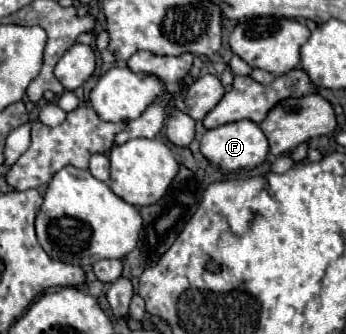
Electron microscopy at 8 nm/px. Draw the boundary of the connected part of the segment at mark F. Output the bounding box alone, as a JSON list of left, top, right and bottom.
[201,120,269,170]

